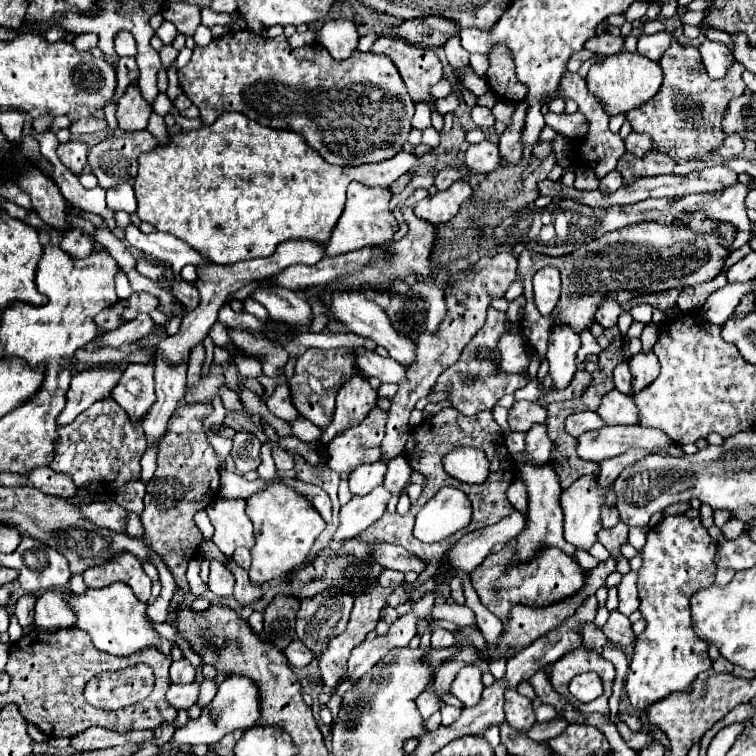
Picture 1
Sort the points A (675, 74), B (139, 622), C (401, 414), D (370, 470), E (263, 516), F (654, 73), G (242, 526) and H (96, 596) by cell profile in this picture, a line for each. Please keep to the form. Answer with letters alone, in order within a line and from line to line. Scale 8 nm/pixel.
A
B H
C
D
E
F
G

